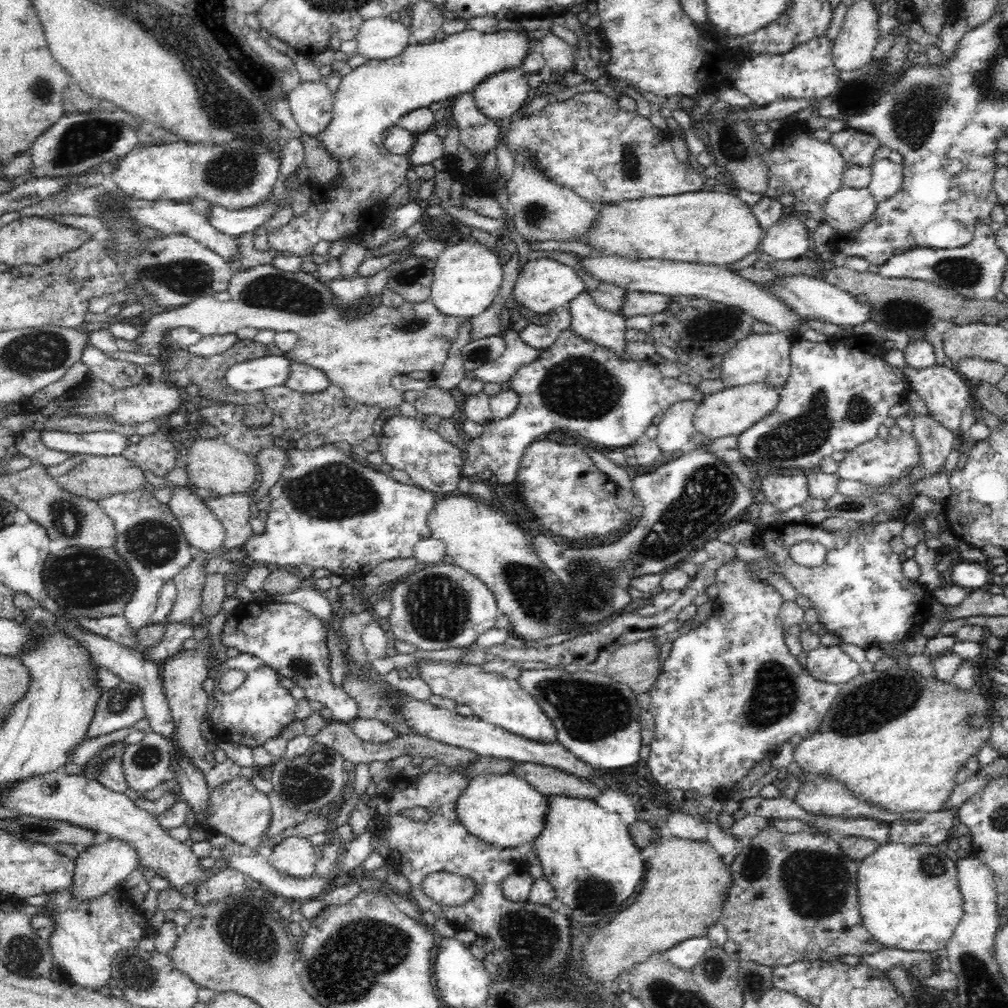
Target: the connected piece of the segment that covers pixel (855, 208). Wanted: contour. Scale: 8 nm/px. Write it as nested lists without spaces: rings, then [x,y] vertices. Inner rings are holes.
[[[842,187],[827,199],[824,220],[828,221],[834,232],[858,229],[874,214],[878,203],[868,187]]]

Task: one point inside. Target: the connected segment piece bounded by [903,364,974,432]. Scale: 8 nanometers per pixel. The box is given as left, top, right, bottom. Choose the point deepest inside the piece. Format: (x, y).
(947, 394)

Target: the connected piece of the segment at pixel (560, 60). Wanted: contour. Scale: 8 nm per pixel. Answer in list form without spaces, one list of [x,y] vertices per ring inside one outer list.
[[[550,31],[541,41],[541,54],[556,76],[574,69],[576,48]]]

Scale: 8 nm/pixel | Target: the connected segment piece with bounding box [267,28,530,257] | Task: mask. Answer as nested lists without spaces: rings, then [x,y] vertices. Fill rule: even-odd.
[[[466,28],[462,32],[457,32],[453,35],[446,35],[446,37],[441,41],[434,40],[429,42],[411,42],[406,46],[406,48],[403,49],[402,53],[399,53],[398,56],[394,56],[394,58],[390,58],[388,60],[370,60],[369,62],[366,62],[366,64],[362,64],[360,66],[344,71],[344,76],[341,78],[340,84],[336,92],[333,94],[332,120],[330,124],[326,126],[325,130],[322,131],[320,135],[316,136],[316,139],[320,142],[322,148],[325,148],[328,152],[330,152],[330,155],[334,158],[334,160],[338,161],[339,175],[338,179],[334,180],[334,184],[336,184],[337,190],[332,190],[332,184],[328,184],[328,186],[330,186],[330,194],[326,194],[324,198],[320,198],[320,202],[318,202],[318,204],[313,204],[312,201],[310,201],[310,206],[304,214],[299,217],[292,216],[292,220],[290,220],[286,226],[280,226],[280,228],[276,228],[276,232],[269,232],[267,236],[269,248],[272,248],[280,253],[289,252],[289,254],[302,257],[305,254],[314,252],[314,245],[318,244],[320,240],[336,242],[336,240],[340,240],[346,235],[355,236],[354,234],[362,232],[364,229],[357,227],[359,224],[358,218],[362,218],[362,216],[364,216],[368,210],[372,210],[374,206],[380,206],[384,200],[392,196],[395,190],[404,184],[404,181],[406,180],[406,172],[408,172],[409,168],[412,168],[409,157],[390,154],[389,150],[384,146],[383,143],[383,132],[387,128],[396,125],[399,121],[399,118],[404,116],[404,114],[407,112],[416,110],[417,108],[429,107],[432,102],[442,103],[448,100],[448,98],[458,96],[458,94],[461,95],[467,92],[471,92],[477,84],[480,84],[483,80],[486,80],[487,76],[490,76],[495,72],[500,72],[502,69],[520,68],[524,62],[524,58],[526,58],[526,54],[530,52],[529,40],[528,32],[525,30],[517,30],[516,28],[501,30],[490,34]]]

